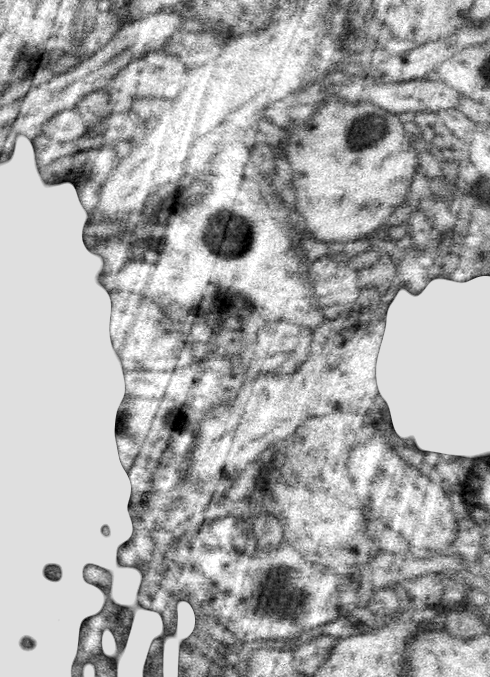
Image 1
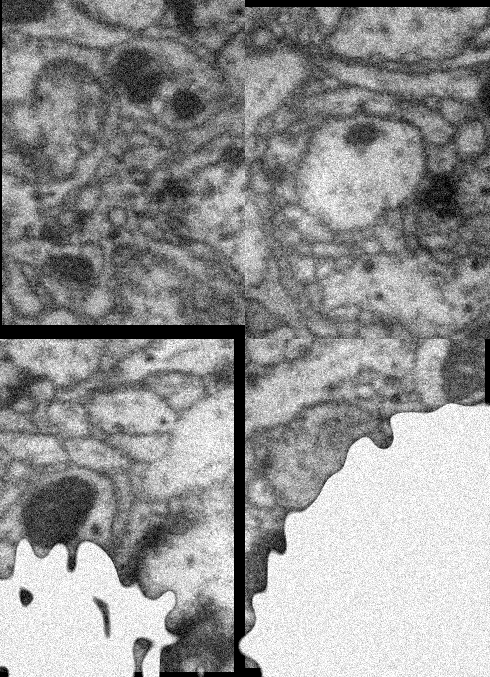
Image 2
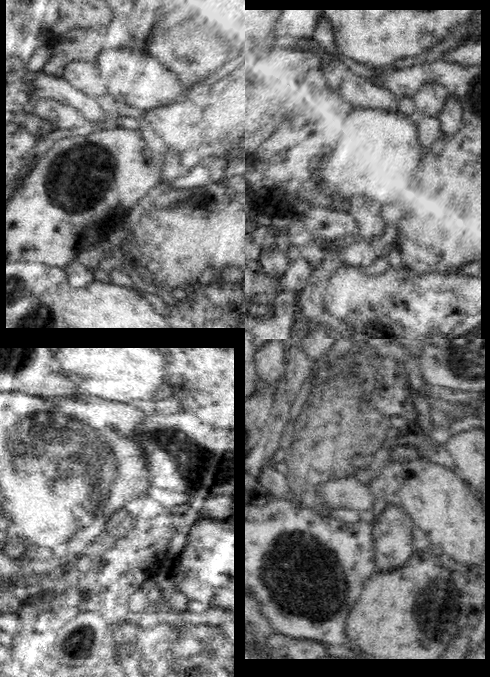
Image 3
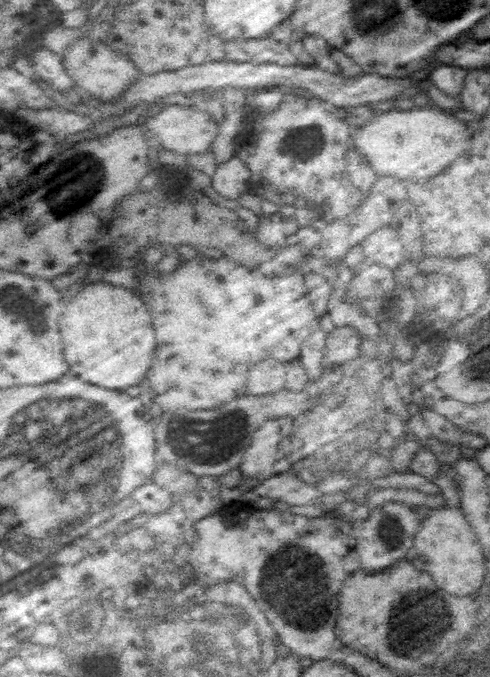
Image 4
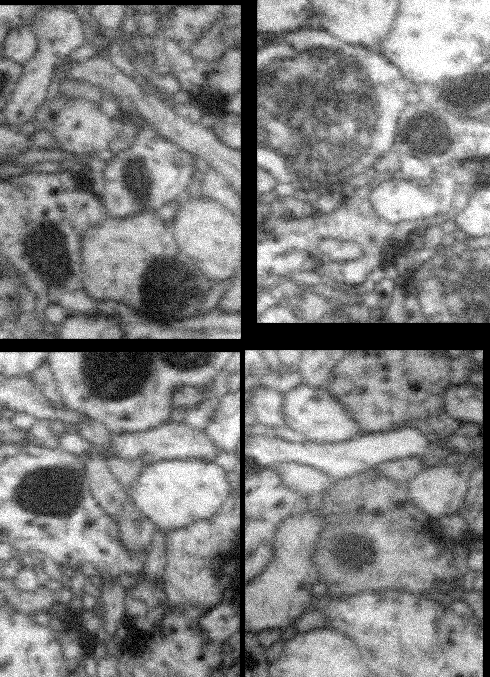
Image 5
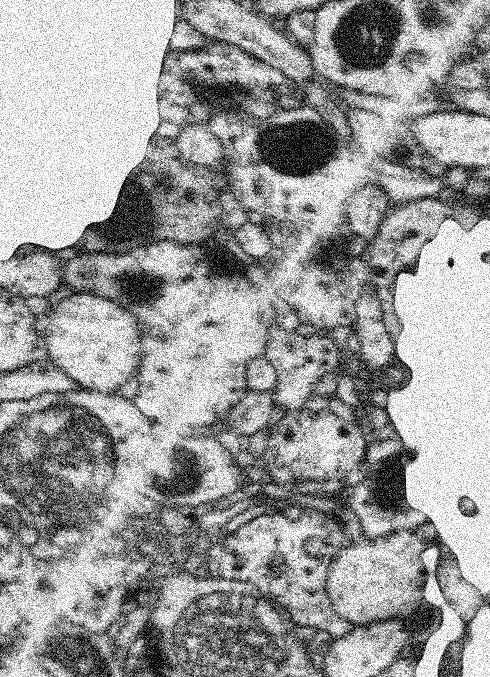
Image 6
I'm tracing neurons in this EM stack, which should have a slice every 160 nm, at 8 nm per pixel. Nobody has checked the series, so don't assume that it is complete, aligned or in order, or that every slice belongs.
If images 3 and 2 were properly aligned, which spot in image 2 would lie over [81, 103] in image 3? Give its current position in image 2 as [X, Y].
[55, 440]

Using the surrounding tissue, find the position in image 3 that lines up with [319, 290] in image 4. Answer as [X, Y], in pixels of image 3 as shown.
[307, 304]

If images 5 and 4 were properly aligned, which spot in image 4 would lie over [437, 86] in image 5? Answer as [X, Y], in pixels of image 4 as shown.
[185, 424]

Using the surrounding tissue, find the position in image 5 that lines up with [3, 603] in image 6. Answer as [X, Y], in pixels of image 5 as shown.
[268, 244]

